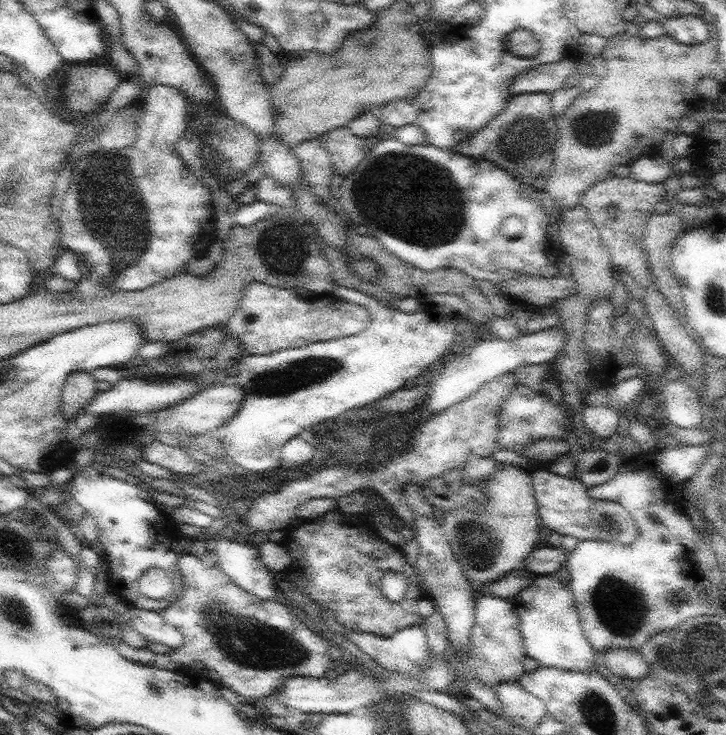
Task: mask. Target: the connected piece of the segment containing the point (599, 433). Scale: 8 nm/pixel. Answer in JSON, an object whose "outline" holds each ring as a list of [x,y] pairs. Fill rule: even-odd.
{"outline":[[[610,405],[588,406],[584,410],[584,426],[592,437],[608,439],[614,436],[621,424],[620,412]]]}

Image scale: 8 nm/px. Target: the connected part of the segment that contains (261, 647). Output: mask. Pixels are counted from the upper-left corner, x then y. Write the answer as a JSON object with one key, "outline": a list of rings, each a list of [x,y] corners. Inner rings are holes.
{"outline":[[[190,550],[180,557],[180,572],[183,578],[183,591],[174,604],[159,610],[166,622],[173,624],[183,634],[184,642],[169,654],[151,654],[134,648],[120,639],[116,641],[119,651],[133,662],[154,666],[162,670],[191,672],[194,662],[201,662],[206,673],[222,682],[239,694],[243,701],[253,701],[270,696],[284,681],[296,676],[324,678],[326,673],[334,672],[332,657],[328,651],[330,641],[317,629],[310,629],[303,623],[302,614],[292,609],[285,601],[263,599],[240,588],[225,573],[214,551],[207,550],[204,555],[191,555]]]}

